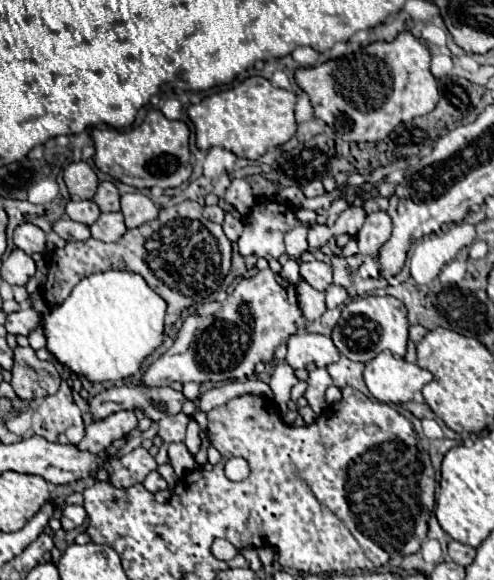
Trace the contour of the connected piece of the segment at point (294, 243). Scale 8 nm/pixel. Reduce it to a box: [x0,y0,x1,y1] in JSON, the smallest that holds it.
[285,226,309,258]

